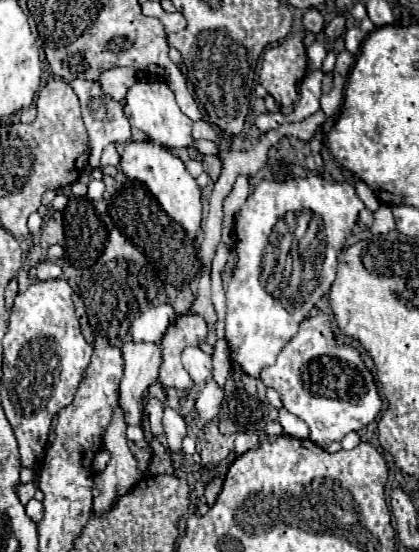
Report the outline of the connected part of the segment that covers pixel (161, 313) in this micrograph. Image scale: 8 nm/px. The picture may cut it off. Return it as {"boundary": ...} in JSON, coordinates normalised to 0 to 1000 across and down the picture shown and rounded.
{"boundary":[[[391,549],[391,553],[363,556],[334,567],[315,582],[310,607],[320,618],[382,618],[415,578],[420,578],[420,563],[411,560],[411,553]]]}

